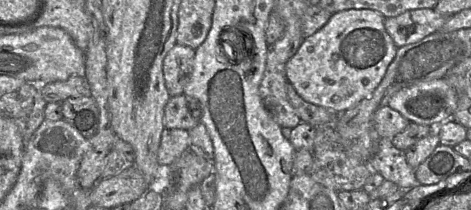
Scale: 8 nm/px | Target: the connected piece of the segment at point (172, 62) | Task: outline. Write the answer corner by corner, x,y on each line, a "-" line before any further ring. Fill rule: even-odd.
176,44
165,56
163,75
171,96
183,95
192,72
195,50

